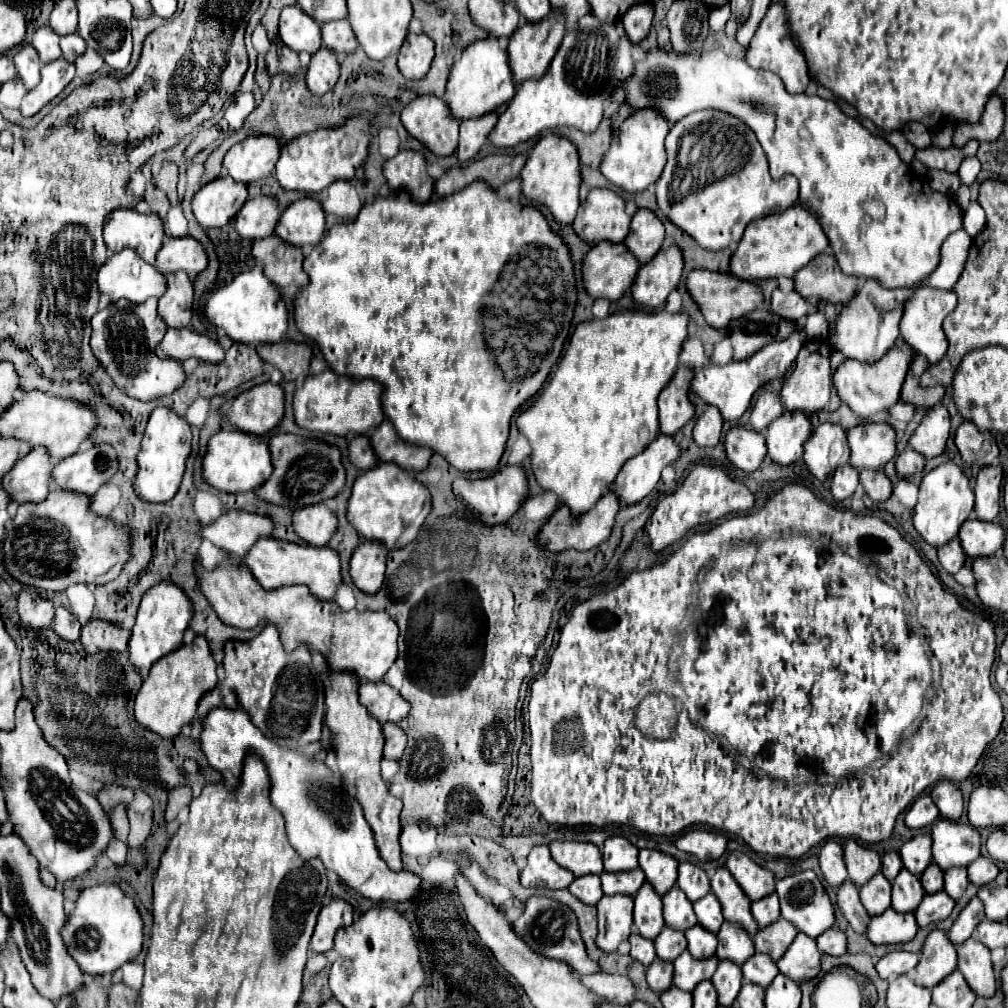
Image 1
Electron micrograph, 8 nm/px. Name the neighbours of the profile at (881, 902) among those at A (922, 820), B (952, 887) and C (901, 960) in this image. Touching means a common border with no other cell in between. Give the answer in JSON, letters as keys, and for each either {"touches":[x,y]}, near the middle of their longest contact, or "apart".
{"A":"apart","B":"apart","C":"apart"}

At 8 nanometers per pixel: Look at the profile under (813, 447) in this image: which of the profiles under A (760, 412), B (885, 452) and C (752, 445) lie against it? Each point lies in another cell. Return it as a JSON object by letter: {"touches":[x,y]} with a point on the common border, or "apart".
{"A":"apart","B":{"touches":[848,446]},"C":"apart"}

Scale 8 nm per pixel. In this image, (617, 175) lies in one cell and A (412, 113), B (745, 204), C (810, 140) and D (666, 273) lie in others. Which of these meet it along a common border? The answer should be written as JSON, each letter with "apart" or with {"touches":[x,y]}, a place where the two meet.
{"A":"apart","B":{"touches":[666,156]},"C":{"touches":[665,116]},"D":"apart"}

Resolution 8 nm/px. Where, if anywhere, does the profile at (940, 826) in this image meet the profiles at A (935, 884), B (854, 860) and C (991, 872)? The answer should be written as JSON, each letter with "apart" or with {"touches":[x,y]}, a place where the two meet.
{"A":{"touches":[938,865]},"B":"apart","C":{"touches":[973,861]}}

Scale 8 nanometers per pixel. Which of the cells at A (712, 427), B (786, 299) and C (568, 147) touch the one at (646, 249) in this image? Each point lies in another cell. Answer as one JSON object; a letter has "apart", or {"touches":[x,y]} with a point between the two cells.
{"A":"apart","B":"apart","C":"apart"}

